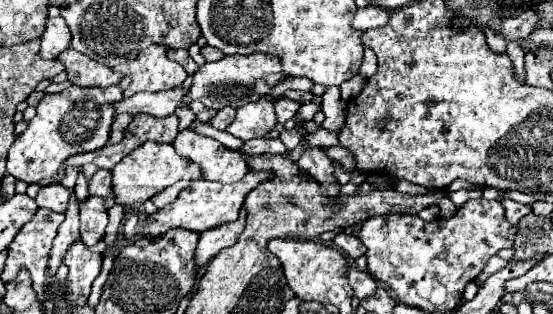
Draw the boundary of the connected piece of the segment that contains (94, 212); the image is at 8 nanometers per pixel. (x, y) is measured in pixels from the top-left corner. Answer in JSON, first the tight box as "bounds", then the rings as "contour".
{"bounds":[80,196,108,246],"contour":[[[90,196],[80,204],[80,240],[86,246],[94,246],[106,236],[108,212],[104,206],[104,198]]]}

